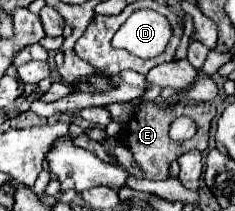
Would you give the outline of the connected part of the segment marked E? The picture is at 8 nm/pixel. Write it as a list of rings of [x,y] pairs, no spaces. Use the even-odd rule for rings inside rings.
[[[142,103],[140,109],[132,115],[130,123],[120,131],[118,135],[118,141],[132,153],[136,165],[142,169],[142,175],[144,179],[166,179],[170,175],[170,163],[176,161],[182,153],[186,151],[192,151],[192,149],[198,149],[198,151],[204,151],[208,147],[208,129],[210,129],[210,123],[216,115],[216,107],[212,103],[176,103],[176,105],[168,105],[168,107],[160,107],[158,103]],[[180,115],[186,115],[190,117],[198,131],[196,135],[190,139],[190,141],[174,141],[170,139],[168,131],[170,131],[170,125],[176,117]]]

